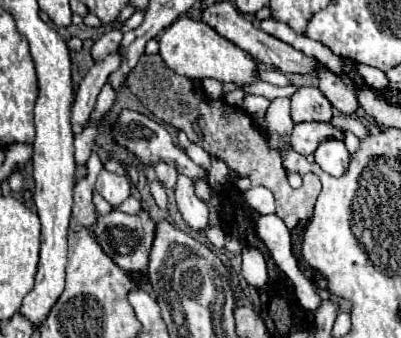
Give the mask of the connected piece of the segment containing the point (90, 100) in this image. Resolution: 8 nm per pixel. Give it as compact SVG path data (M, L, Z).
M121 50L107 54L103 60L95 62L93 68L87 72L83 82L77 88L75 102L73 102L73 130L79 134L83 130L83 124L87 122L89 114L93 112L95 100L105 86L109 74L113 74L121 66Z

